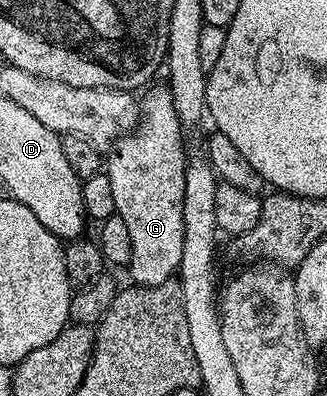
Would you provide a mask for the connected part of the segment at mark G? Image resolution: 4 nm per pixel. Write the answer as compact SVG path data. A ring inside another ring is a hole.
M167 86L149 88L139 104L139 120L133 131L121 136L106 159L106 174L112 184L115 214L127 224L132 240L128 274L137 286L154 287L167 282L178 270L184 247L184 173L188 154L182 143L182 126Z

